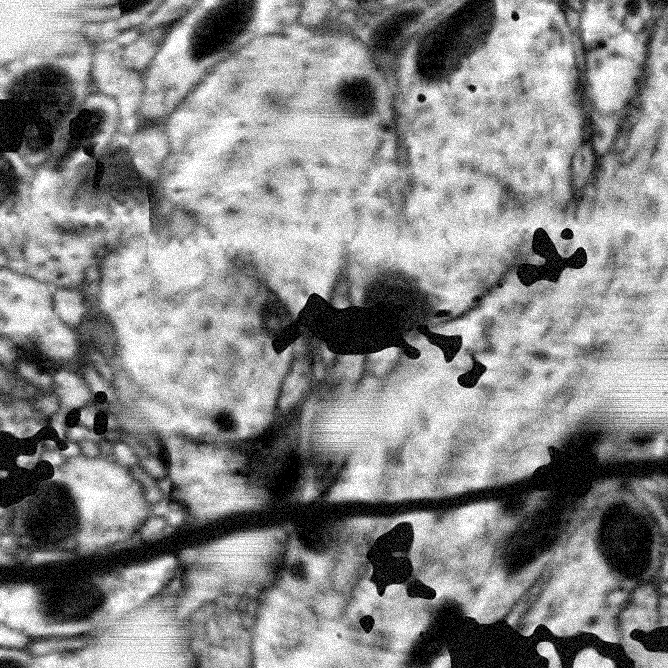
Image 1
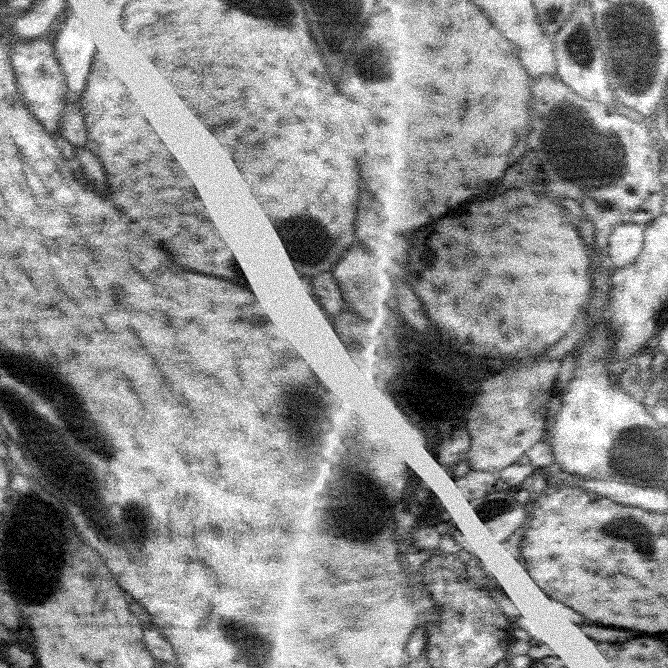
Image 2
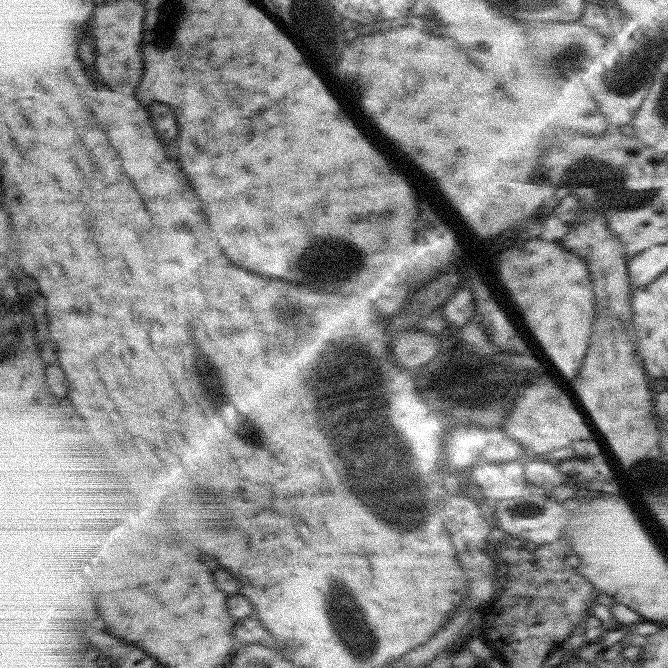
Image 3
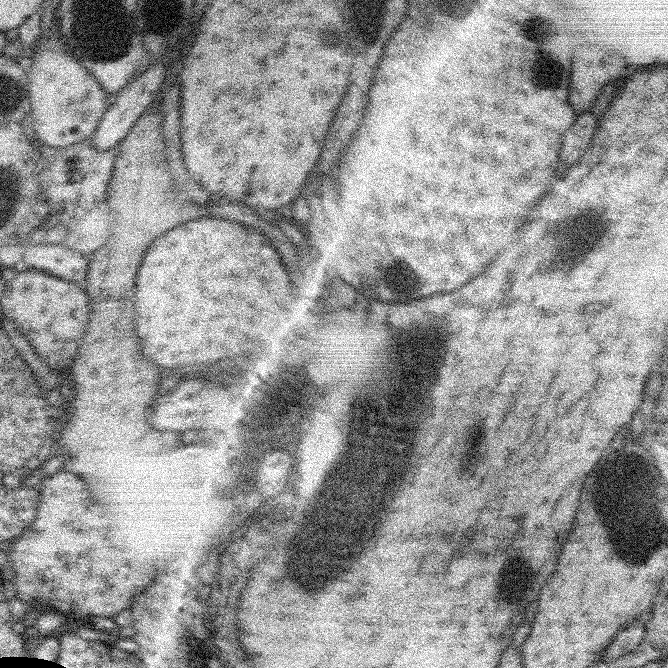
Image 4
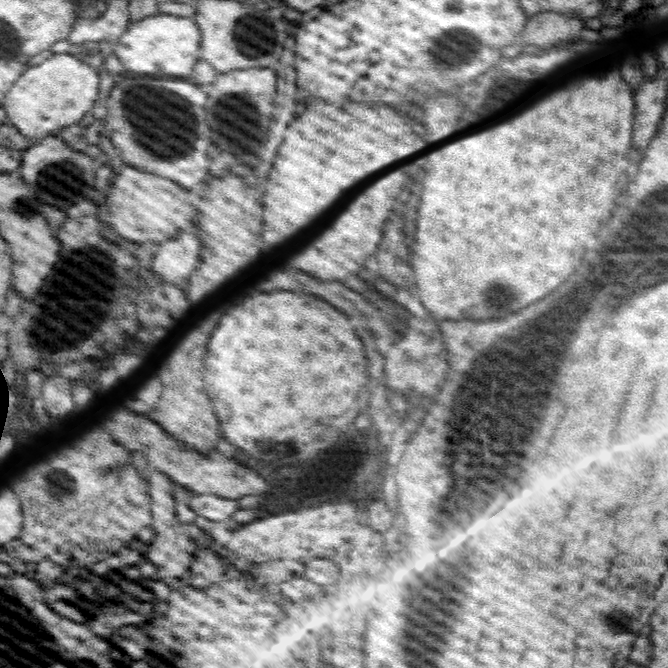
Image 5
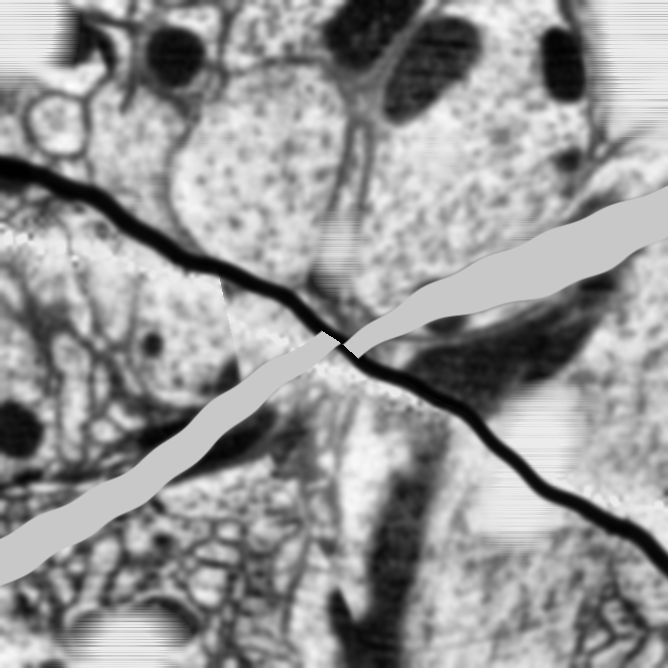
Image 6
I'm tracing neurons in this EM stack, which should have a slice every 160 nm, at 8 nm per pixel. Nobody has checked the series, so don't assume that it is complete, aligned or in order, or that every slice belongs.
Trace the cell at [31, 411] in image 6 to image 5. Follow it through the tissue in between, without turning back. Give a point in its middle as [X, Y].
[76, 489]

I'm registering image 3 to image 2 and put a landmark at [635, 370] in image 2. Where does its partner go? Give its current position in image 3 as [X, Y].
[657, 397]

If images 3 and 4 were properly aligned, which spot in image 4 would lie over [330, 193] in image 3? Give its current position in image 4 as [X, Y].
[398, 205]

